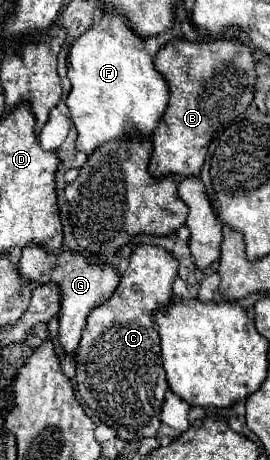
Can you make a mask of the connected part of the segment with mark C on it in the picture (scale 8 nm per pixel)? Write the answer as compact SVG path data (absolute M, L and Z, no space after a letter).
M138 246L130 264L110 300L102 306L94 308L88 314L86 328L76 352L76 388L84 404L92 410L92 414L106 426L116 430L120 440L142 440L148 436L156 436L160 428L160 412L164 404L164 394L168 390L162 358L160 358L160 338L154 328L154 314L168 306L174 298L172 284L178 276L178 262L158 246Z

